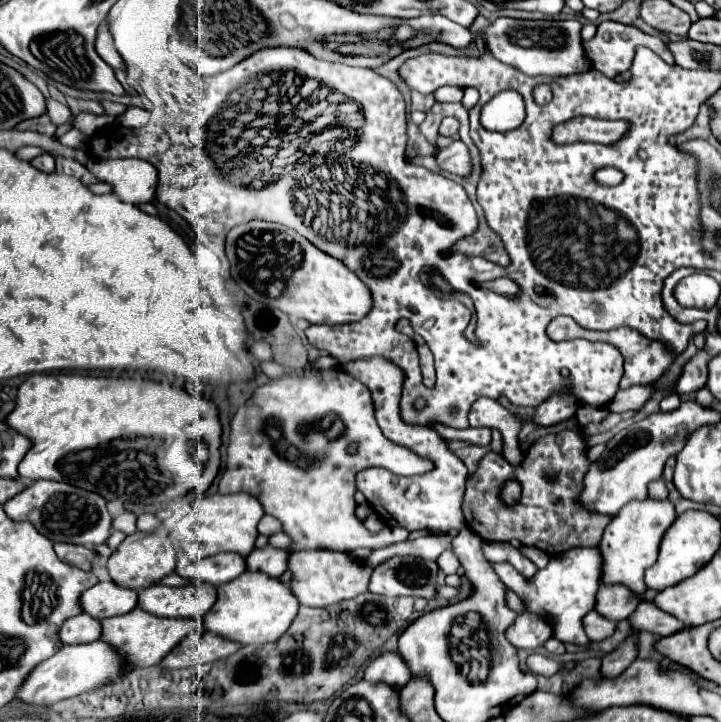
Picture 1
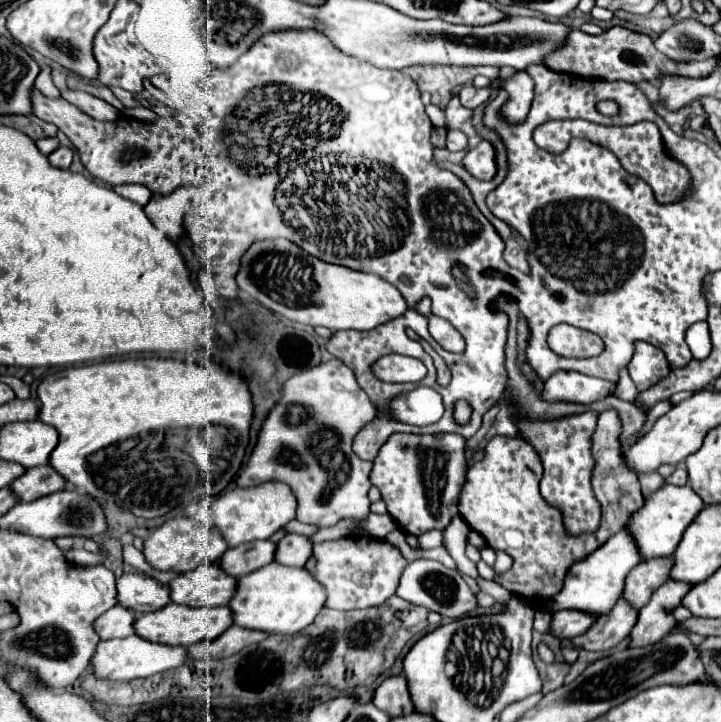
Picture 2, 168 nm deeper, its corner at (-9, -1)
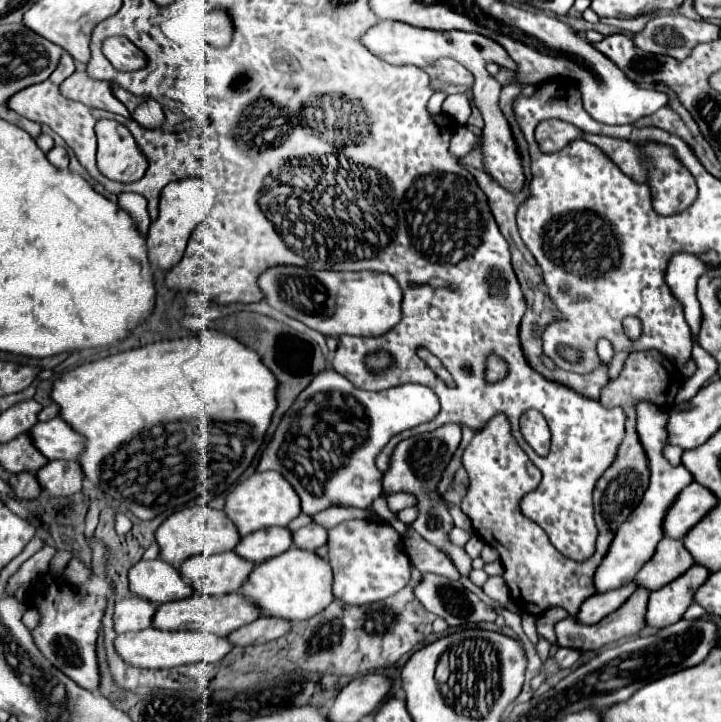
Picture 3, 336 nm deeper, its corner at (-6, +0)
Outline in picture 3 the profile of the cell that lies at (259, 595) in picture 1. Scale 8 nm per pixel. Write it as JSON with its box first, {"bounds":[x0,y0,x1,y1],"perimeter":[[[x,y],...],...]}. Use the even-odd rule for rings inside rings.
{"bounds":[241,546,335,622],"perimeter":[[[291,546],[287,552],[269,558],[253,568],[249,580],[243,584],[241,592],[261,608],[267,616],[285,618],[291,622],[307,620],[319,614],[335,600],[333,596],[333,570],[327,558],[321,558],[317,552],[301,550]]]}

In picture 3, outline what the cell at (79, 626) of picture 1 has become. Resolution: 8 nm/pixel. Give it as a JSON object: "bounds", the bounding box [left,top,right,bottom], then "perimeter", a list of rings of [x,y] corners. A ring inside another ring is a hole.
{"bounds":[113,596,157,634],"perimeter":[[[139,596],[125,598],[117,602],[115,606],[117,606],[117,614],[113,618],[115,618],[117,634],[149,628],[153,624],[153,614],[157,610],[153,602],[147,602],[145,598],[139,598]]]}

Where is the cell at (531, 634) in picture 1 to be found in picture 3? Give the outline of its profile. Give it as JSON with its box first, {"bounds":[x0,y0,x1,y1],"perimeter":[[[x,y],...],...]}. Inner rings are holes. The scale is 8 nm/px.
{"bounds":[575,582,637,624],"perimeter":[[[629,582],[627,586],[621,586],[621,590],[611,590],[609,594],[593,594],[583,602],[581,612],[575,618],[583,624],[595,624],[607,614],[615,612],[635,590],[637,582]]]}

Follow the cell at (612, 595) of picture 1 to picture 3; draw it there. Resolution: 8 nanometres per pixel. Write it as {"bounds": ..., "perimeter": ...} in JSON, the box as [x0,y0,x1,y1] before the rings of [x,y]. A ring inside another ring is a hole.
{"bounds":[635,538,695,590],"perimeter":[[[663,538],[653,554],[653,558],[639,570],[635,582],[649,590],[657,590],[671,580],[679,578],[685,570],[695,564],[689,550],[683,546],[683,540]]]}

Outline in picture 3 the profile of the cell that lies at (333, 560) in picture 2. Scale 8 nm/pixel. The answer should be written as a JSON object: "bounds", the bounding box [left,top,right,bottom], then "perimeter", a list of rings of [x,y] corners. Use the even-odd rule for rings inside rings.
{"bounds":[329,520,411,604],"perimeter":[[[347,520],[329,530],[329,562],[335,584],[333,594],[347,604],[369,604],[397,594],[411,580],[411,562],[399,532],[387,522]]]}

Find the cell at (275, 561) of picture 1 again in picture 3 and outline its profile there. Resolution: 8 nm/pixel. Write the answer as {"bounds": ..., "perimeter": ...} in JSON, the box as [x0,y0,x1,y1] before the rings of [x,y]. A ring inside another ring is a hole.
{"bounds":[293,524,327,550],"perimeter":[[[309,524],[293,534],[293,544],[303,550],[317,550],[327,542],[327,530],[319,524]]]}

